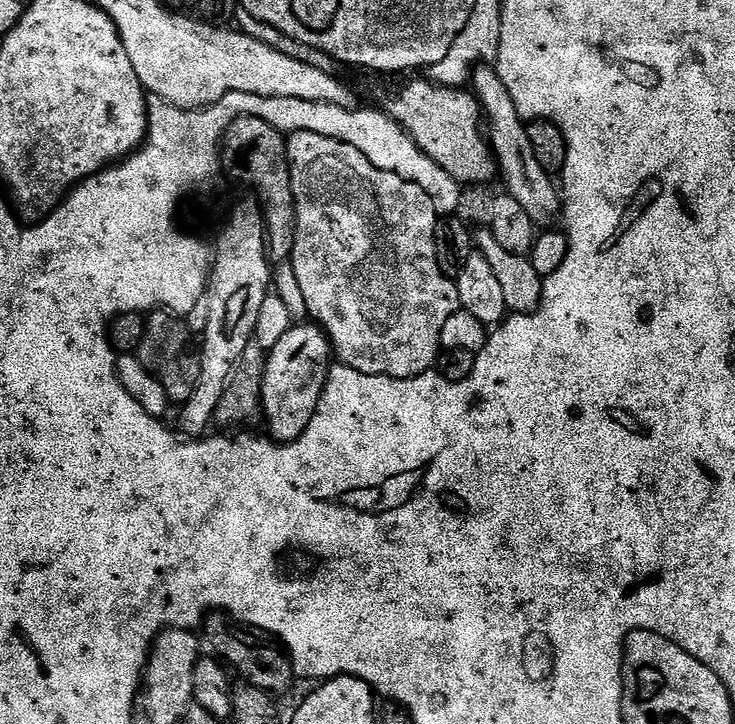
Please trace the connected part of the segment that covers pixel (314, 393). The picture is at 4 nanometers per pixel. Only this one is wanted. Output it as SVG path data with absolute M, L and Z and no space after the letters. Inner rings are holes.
M297 323L286 334L282 334L276 345L267 349L268 361L265 364L263 361L262 364L262 416L268 419L268 428L272 431L271 439L281 444L291 444L304 433L306 426L312 421L330 375L330 341L315 323L307 323Z

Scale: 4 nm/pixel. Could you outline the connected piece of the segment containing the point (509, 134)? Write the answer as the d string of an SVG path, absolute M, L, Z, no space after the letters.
M477 67L470 79L470 88L480 102L486 124L492 127L490 132L490 147L494 153L494 159L498 169L499 179L504 179L507 195L513 196L530 214L532 223L537 226L548 226L556 215L562 212L562 196L552 185L553 177L544 171L544 167L533 158L531 152L524 145L525 121L521 120L518 110L514 110L514 102L510 98L510 90L502 86L502 78L497 74L495 67Z

